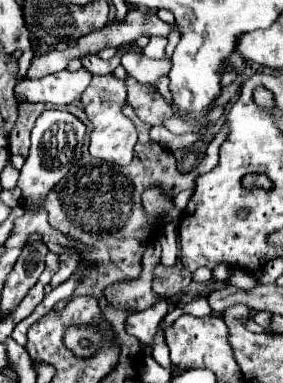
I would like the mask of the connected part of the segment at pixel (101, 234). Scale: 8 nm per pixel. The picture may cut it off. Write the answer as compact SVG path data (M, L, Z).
M132 76L126 78L126 88L128 88L126 102L132 104L138 114L138 116L134 114L132 106L128 106L128 104L122 106L122 112L138 128L138 142L134 146L132 162L128 166L96 164L96 160L86 150L82 150L82 158L78 162L80 168L74 168L74 174L70 174L64 182L56 184L42 200L42 208L48 212L48 224L54 230L92 248L92 252L80 252L80 264L86 264L88 260L106 260L100 268L96 268L94 272L90 272L86 276L86 280L76 288L74 294L88 294L92 288L94 290L106 288L112 282L118 282L120 278L136 278L136 274L140 274L142 252L144 252L146 244L154 238L154 226L144 230L146 224L150 224L150 220L146 218L146 214L142 210L142 200L140 200L144 188L148 188L152 184L164 186L170 198L174 198L182 190L194 188L196 178L202 172L208 172L218 164L218 148L228 136L228 126L224 124L220 128L220 132L216 134L216 138L210 142L204 158L202 158L202 162L206 162L206 164L202 166L202 162L200 162L200 166L196 166L190 174L180 174L176 168L174 154L166 152L160 144L156 144L150 138L152 124L162 124L166 118L174 116L172 106L164 100L162 94L158 94L158 90L154 90L150 84L140 84Z

